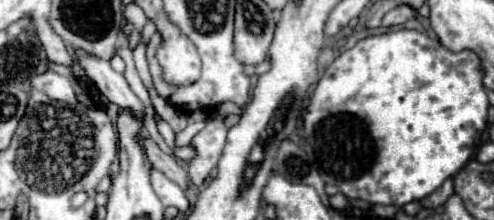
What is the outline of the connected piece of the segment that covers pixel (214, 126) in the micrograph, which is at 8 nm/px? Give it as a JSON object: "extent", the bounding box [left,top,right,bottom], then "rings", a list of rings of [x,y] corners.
{"extent":[187,119,227,187],"rings":[[[211,119],[205,129],[201,129],[189,143],[189,147],[195,151],[195,157],[191,159],[187,171],[193,181],[193,185],[201,187],[205,179],[209,177],[211,169],[217,167],[217,161],[221,157],[221,149],[225,145],[227,127],[223,119]]]}

